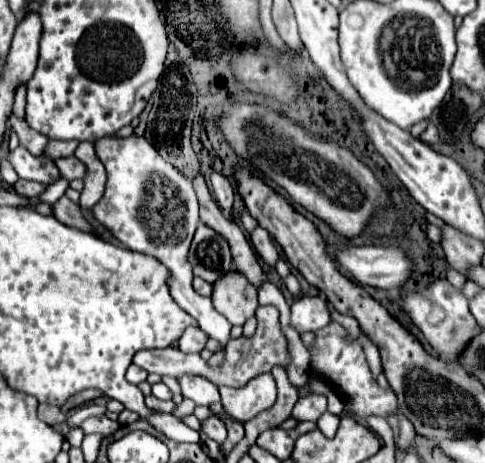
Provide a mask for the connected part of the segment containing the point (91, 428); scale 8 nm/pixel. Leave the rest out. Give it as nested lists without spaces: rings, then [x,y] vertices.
[[[92,415],[80,425],[84,433],[104,433],[104,435],[112,435],[118,427],[120,427],[118,421],[110,421],[106,415]]]

